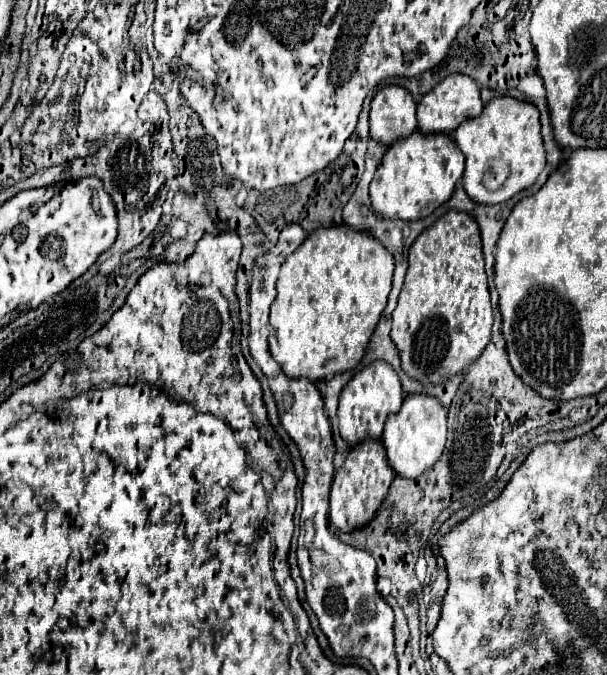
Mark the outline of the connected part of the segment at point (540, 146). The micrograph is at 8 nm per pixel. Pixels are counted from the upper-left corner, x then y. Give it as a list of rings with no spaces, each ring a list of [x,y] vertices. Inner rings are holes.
[[[512,96],[492,98],[480,116],[464,120],[454,132],[458,148],[466,156],[462,186],[478,204],[500,204],[532,186],[546,166],[544,142],[540,136],[538,108]],[[491,166],[491,169],[490,169]],[[486,172],[488,175],[486,176]],[[485,176],[485,178],[484,178]]]

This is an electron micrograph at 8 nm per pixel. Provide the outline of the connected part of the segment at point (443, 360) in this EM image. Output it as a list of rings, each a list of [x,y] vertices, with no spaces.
[[[450,210],[430,224],[410,246],[408,272],[398,298],[398,306],[392,312],[392,340],[400,348],[402,368],[408,376],[422,384],[440,384],[472,364],[486,344],[492,330],[492,306],[488,294],[488,280],[484,272],[482,242],[476,220],[458,210]]]

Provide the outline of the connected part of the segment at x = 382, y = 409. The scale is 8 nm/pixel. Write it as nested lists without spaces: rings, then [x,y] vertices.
[[[374,360],[364,370],[360,370],[342,390],[340,404],[338,404],[338,422],[340,422],[340,436],[348,444],[358,444],[366,438],[380,440],[384,430],[384,420],[388,414],[394,414],[402,406],[402,384],[398,374],[386,364],[384,360]]]

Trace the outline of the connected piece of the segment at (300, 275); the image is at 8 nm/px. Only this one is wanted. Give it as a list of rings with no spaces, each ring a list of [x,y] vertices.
[[[332,224],[332,226],[320,226],[316,228],[300,246],[296,252],[292,252],[286,260],[286,264],[282,266],[282,276],[278,278],[278,284],[276,284],[276,300],[272,302],[272,308],[270,308],[270,338],[268,338],[268,344],[270,344],[270,352],[272,356],[278,360],[278,364],[284,368],[284,372],[292,378],[308,378],[312,382],[316,380],[324,380],[324,378],[332,378],[334,374],[340,374],[340,372],[348,372],[352,370],[360,358],[364,356],[364,350],[366,350],[366,344],[378,324],[378,318],[382,314],[382,310],[386,308],[386,300],[388,300],[388,294],[390,294],[390,288],[392,288],[392,274],[394,274],[394,256],[368,232],[358,232],[358,230],[350,230],[346,224]]]

